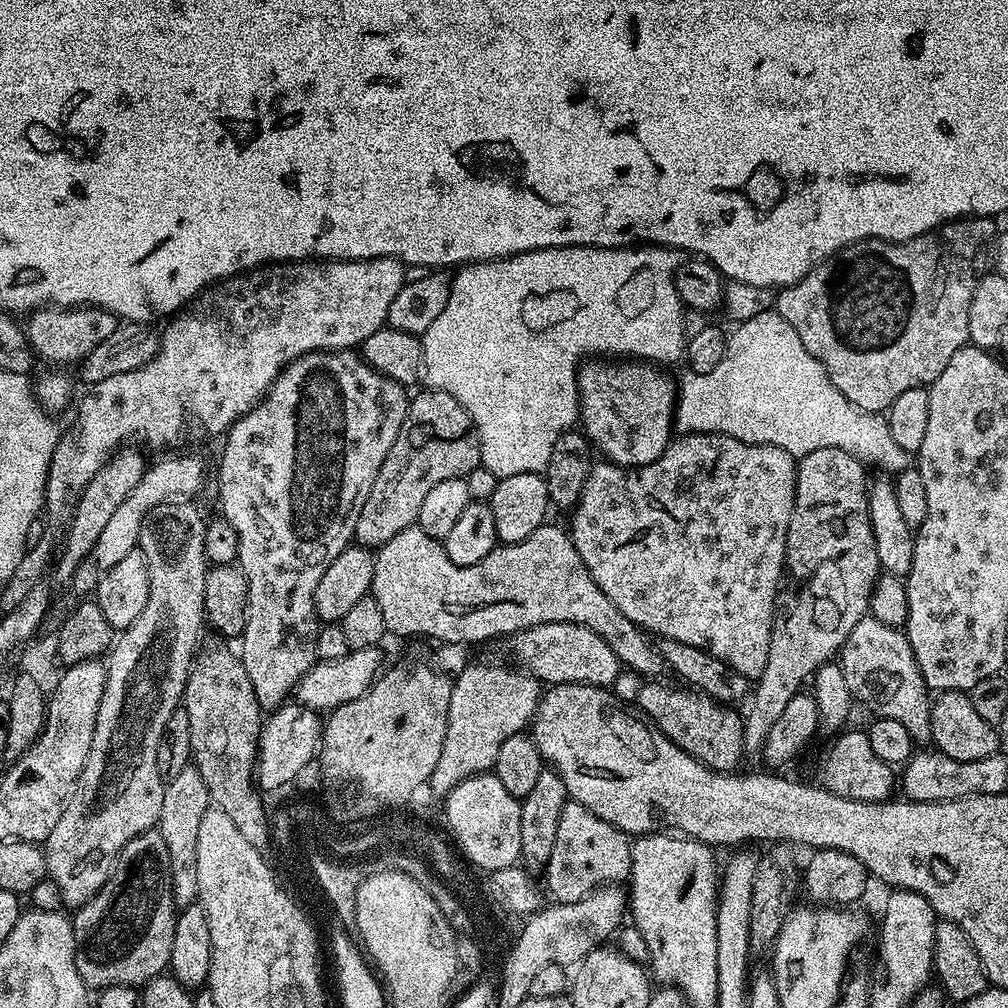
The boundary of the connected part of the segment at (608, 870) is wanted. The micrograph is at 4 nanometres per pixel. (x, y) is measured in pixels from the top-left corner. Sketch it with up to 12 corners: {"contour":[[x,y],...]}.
{"contour":[[562,806],[542,872],[573,904],[631,877],[629,833]]}

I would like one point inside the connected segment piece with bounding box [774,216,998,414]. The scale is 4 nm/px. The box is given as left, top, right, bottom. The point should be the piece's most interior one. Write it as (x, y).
(883, 318)

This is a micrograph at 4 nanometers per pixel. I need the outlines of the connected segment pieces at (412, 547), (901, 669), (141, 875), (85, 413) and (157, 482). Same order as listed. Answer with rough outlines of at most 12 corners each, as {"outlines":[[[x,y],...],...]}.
{"outlines":[[[541,524],[474,566],[418,526],[380,545],[391,635],[480,644],[539,624],[601,636],[627,671],[664,655]],[[871,614],[838,663],[857,705],[931,741],[930,689],[900,628]],[[158,830],[71,917],[89,989],[170,965],[178,909]],[[392,256],[250,268],[87,389],[49,525],[132,440],[227,433],[311,352],[387,325]],[[196,456],[145,467],[70,581],[91,593],[137,551],[150,514],[203,486]]]}

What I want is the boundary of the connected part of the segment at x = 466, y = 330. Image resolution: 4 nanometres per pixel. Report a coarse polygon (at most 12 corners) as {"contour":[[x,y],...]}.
{"contour":[[677,249],[459,269],[422,380],[543,473],[585,358],[686,352]]}

